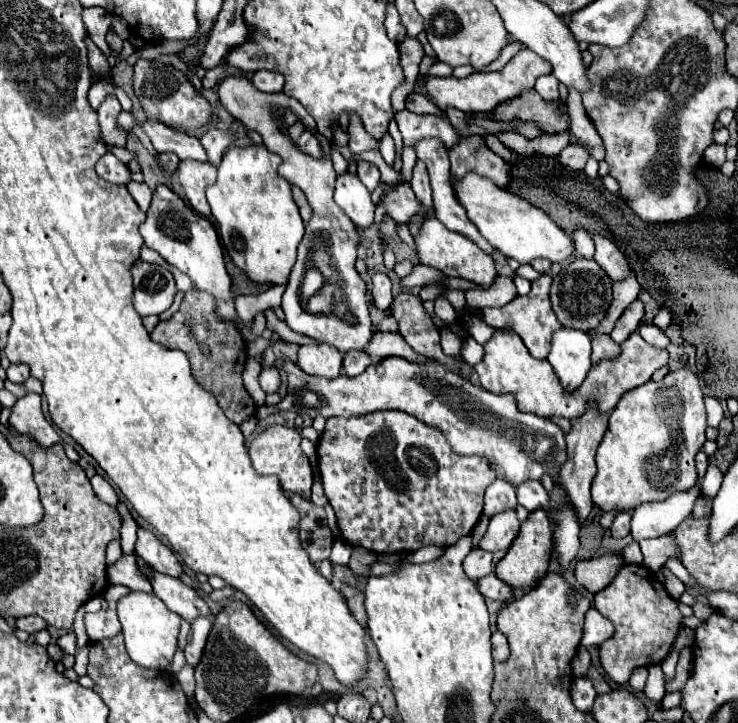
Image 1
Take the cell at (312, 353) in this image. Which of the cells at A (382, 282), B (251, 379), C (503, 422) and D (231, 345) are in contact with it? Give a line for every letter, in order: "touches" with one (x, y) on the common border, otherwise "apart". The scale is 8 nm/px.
A: apart
B: apart
C: touches (316, 375)
D: apart

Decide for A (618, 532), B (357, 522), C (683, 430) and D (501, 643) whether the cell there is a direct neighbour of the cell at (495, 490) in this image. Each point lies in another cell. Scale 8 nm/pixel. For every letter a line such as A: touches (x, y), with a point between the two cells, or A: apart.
A: apart
B: touches (484, 493)
C: apart
D: apart

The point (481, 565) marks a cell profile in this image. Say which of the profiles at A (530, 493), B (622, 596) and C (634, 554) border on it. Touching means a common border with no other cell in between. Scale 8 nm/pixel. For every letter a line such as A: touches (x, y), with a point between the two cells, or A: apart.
A: apart
B: apart
C: apart

